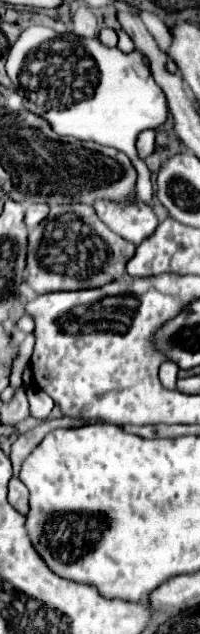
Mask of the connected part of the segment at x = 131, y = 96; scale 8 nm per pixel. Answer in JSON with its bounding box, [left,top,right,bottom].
[19,26,167,204]

